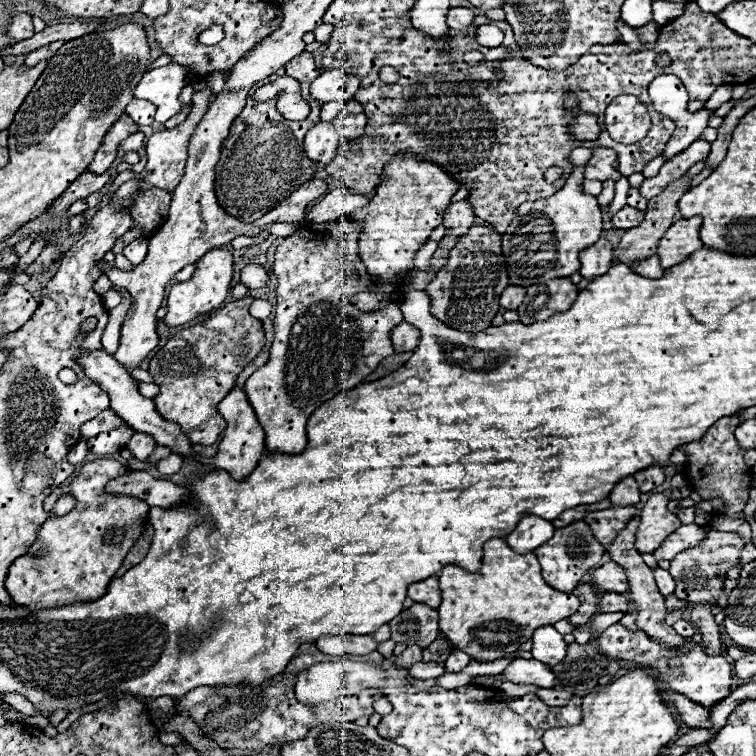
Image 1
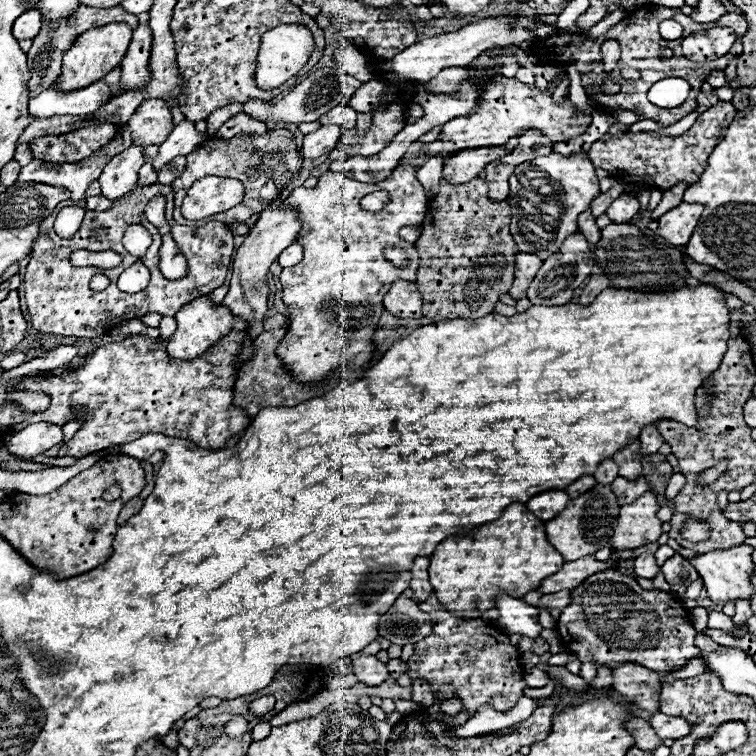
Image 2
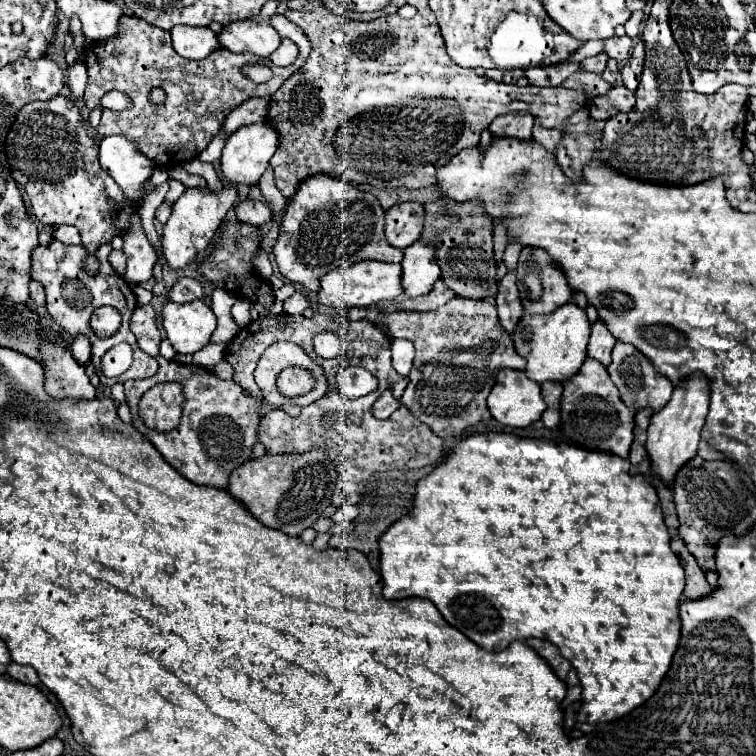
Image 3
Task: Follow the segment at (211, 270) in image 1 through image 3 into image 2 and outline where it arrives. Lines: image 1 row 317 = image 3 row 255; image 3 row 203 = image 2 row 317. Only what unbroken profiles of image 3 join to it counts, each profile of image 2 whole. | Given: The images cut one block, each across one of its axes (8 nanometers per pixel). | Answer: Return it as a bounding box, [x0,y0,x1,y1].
[166,298,234,360]

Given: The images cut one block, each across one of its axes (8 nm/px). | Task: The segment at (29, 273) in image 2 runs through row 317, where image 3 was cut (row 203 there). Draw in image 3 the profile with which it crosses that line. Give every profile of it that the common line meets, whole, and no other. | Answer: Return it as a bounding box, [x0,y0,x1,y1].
[6,96,154,258]

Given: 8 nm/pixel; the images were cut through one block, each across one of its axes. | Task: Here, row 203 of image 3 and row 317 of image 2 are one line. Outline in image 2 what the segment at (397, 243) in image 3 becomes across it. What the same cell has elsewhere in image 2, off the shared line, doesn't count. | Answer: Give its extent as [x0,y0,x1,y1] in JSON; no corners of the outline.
[384,280,422,318]

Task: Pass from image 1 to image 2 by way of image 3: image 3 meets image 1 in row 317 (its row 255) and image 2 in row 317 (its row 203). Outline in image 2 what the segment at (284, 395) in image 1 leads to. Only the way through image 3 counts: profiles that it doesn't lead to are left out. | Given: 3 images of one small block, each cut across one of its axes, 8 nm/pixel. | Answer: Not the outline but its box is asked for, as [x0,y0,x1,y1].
[276,164,426,382]

